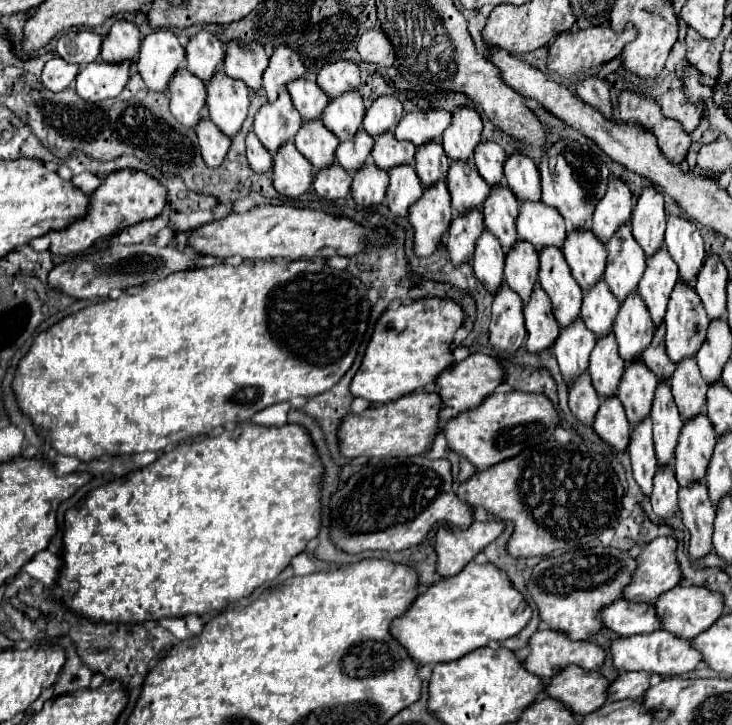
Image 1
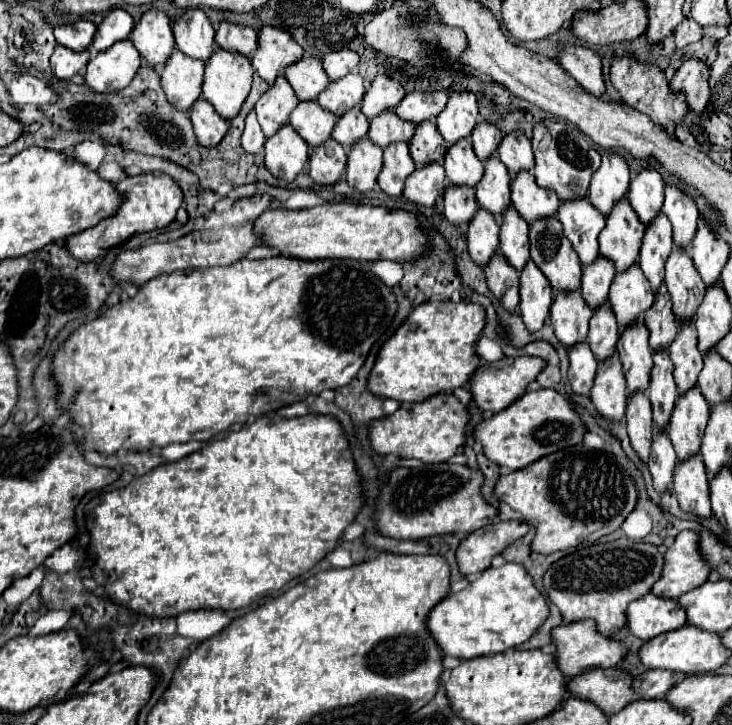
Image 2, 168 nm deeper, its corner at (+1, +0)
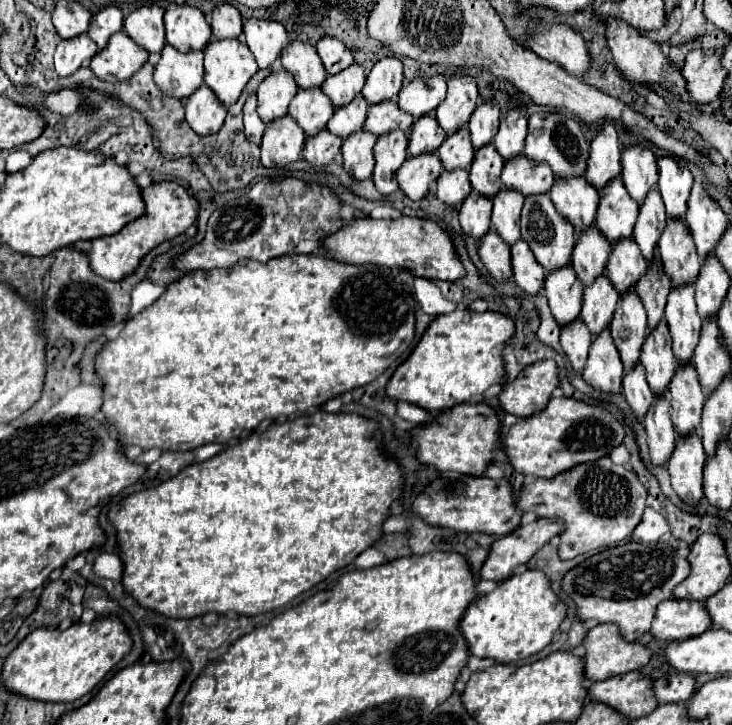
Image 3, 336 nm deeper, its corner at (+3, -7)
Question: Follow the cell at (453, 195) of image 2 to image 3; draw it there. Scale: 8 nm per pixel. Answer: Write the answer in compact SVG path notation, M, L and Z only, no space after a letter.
M444 171L440 177L438 177L438 199L446 205L452 205L452 207L458 207L466 195L472 191L470 187L470 181L468 181L468 173L464 171Z

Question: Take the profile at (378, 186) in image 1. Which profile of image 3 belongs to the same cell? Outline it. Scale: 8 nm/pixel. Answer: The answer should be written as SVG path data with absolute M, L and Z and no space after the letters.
M366 129L360 133L354 133L352 137L346 137L342 143L342 155L344 155L344 169L352 171L356 179L368 179L374 171L374 145L376 135L368 133Z

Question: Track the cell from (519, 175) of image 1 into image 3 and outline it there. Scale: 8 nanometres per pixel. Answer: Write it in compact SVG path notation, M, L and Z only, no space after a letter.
M510 109L504 115L504 119L500 123L500 129L494 137L494 145L496 145L498 153L504 159L512 159L512 157L520 155L524 151L526 131L528 131L526 111L524 109Z

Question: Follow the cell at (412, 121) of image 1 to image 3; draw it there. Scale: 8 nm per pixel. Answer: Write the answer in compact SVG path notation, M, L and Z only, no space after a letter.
M444 75L416 77L408 81L398 93L398 105L402 111L412 117L422 117L426 113L434 113L436 107L444 101L446 95L446 79Z

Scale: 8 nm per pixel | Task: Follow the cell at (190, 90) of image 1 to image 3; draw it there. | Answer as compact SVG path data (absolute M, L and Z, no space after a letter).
M166 45L154 71L154 81L160 85L164 95L178 99L190 97L202 85L202 57L202 51L180 53L178 49L172 49L172 45Z

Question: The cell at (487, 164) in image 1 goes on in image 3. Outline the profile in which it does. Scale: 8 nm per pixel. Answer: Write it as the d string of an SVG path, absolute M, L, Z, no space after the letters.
M494 97L488 99L488 101L482 101L476 107L476 113L472 113L472 117L468 121L468 129L470 129L470 135L472 135L472 145L476 149L488 145L498 131L498 123L500 123L498 101Z

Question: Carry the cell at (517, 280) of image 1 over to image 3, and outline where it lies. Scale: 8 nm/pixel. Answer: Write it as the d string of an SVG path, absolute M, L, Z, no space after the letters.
M502 189L492 197L492 229L508 243L514 245L520 239L520 211L524 203L524 195L516 193L516 189Z

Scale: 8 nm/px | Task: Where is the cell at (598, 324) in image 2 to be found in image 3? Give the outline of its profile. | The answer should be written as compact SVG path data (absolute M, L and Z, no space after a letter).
M606 275L596 277L596 281L592 281L592 285L584 287L580 317L588 325L592 335L598 335L604 327L608 327L618 299L620 299L620 295L616 293L616 289L612 289L612 283L608 281Z

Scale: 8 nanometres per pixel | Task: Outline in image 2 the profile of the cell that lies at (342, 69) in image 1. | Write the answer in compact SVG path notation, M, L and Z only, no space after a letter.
M338 50L338 52L332 52L332 54L326 54L322 58L322 66L324 66L324 72L328 74L328 78L332 82L336 82L338 78L344 78L348 72L356 70L360 58L354 50Z

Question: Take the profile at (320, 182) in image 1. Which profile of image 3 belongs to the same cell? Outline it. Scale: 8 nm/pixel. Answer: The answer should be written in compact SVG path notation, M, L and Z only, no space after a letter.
M322 129L316 137L306 137L302 155L310 165L326 165L336 159L336 155L340 153L340 145L342 145L340 137Z

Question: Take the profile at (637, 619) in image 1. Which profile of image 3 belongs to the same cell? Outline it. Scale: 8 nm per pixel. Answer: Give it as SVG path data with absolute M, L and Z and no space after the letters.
M670 599L658 605L650 633L656 639L682 641L700 635L710 627L712 621L704 603L688 599Z

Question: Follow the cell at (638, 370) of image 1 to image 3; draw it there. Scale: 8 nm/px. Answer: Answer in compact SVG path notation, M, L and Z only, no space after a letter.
M634 289L628 293L628 297L620 297L616 313L612 315L610 333L622 357L624 369L630 371L638 363L640 347L648 335L646 311Z

